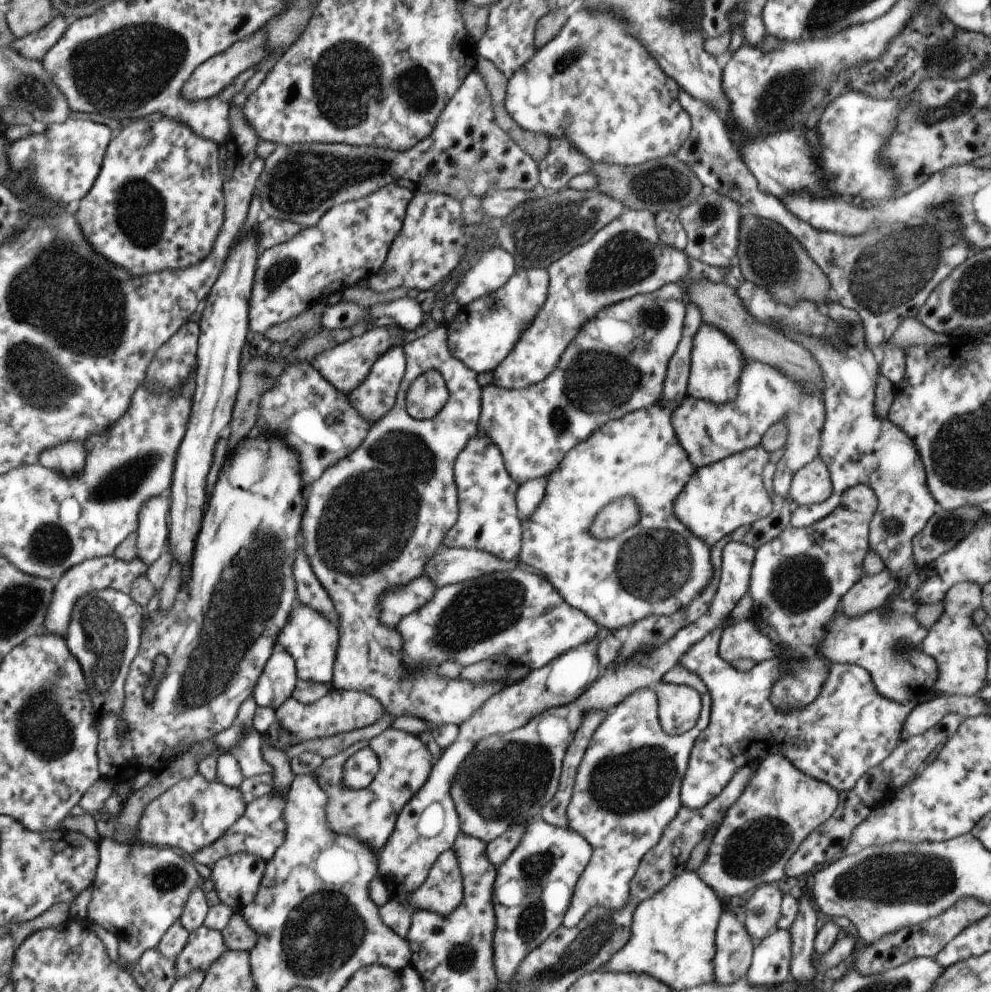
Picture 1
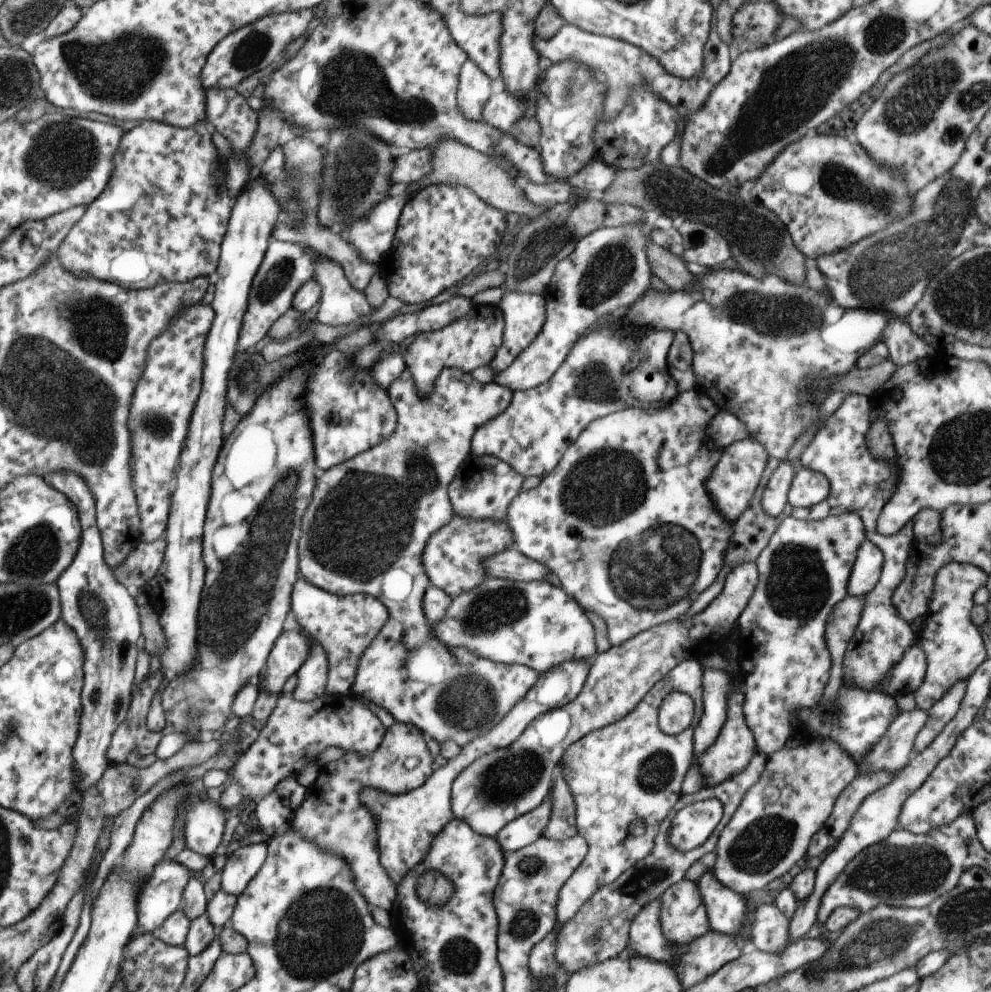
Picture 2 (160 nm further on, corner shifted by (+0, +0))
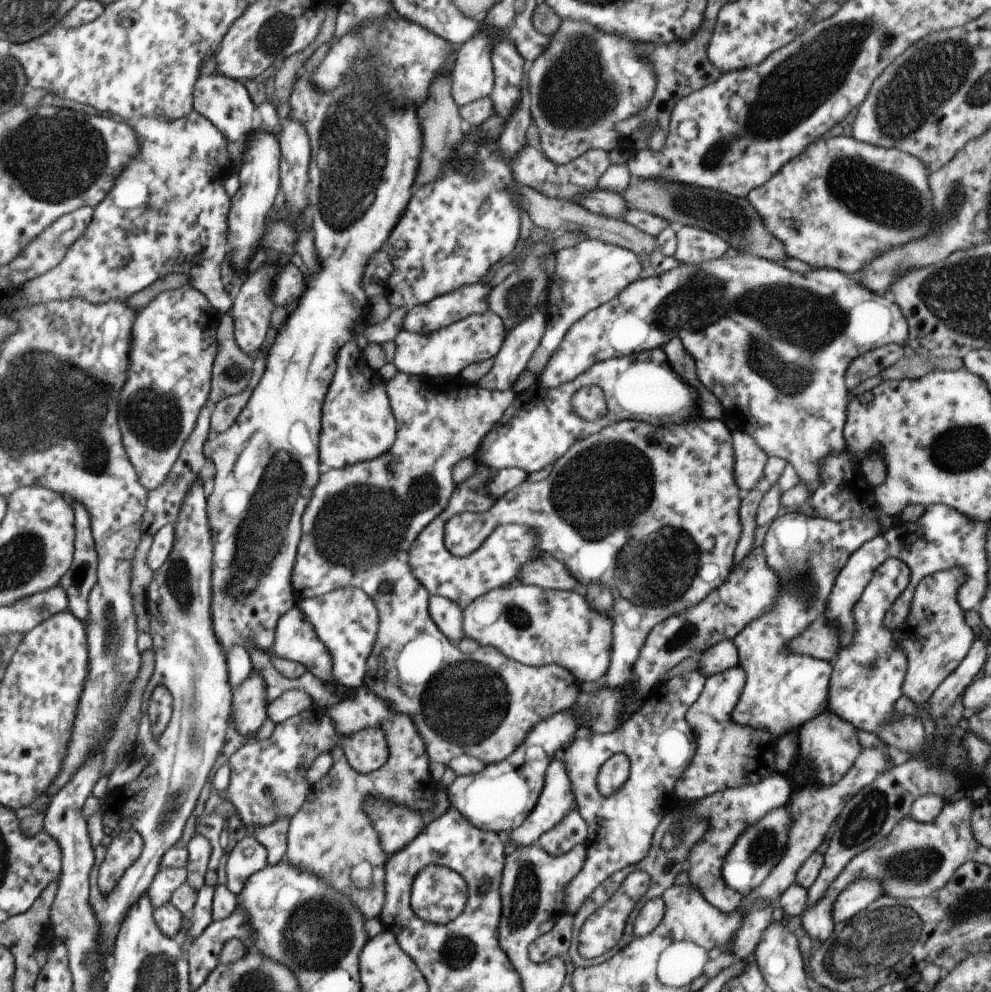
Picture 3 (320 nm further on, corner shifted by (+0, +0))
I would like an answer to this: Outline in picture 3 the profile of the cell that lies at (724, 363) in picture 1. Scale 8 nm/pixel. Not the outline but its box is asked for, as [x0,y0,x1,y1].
[536,252,907,495]

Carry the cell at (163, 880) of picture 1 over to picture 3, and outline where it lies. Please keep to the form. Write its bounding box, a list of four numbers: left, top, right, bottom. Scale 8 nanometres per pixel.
[147,867,186,908]

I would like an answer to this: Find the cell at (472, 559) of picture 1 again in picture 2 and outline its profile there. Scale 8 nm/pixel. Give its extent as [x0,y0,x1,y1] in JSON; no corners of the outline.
[482,548,550,581]

